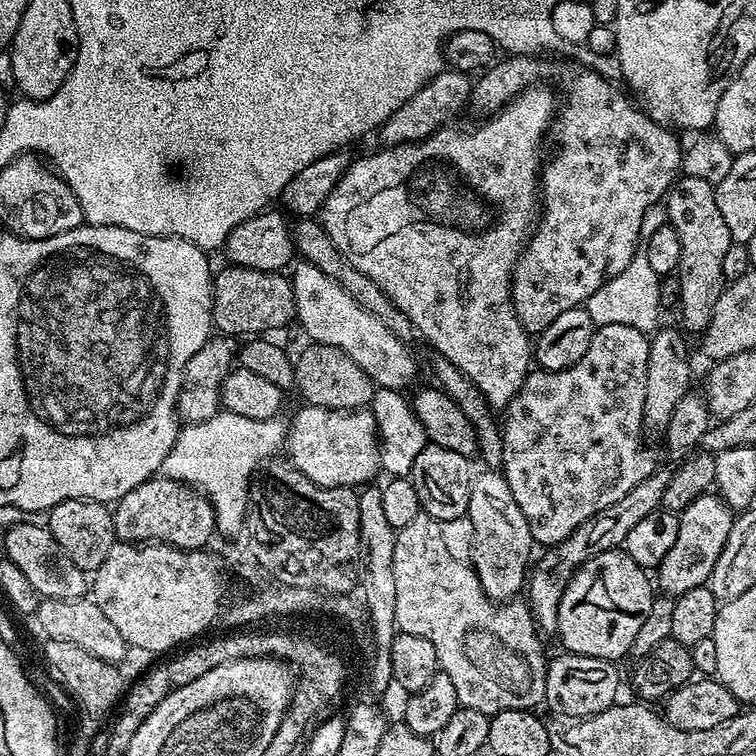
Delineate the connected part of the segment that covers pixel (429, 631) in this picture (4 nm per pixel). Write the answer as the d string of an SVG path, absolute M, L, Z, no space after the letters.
M421 514L397 531L392 564L397 595L397 629L426 638L426 642L434 646L439 671L445 672L450 682L454 682L461 708L482 710L490 718L502 710L535 709L535 704L544 704L548 669L541 633L523 599L496 603L488 598L478 582L476 569L472 567L471 550L472 527L467 516L439 520Z

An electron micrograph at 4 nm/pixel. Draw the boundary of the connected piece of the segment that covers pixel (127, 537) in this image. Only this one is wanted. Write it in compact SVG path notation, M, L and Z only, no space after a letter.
M163 474L134 486L130 494L115 501L111 511L116 540L125 544L155 542L172 548L204 550L209 547L212 536L217 535L216 515L203 492Z

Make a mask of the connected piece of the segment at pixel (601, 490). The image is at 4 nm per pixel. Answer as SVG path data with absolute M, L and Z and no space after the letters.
M633 326L597 327L590 350L586 350L574 366L557 372L529 371L514 398L503 409L502 475L537 545L561 544L579 524L598 514L598 510L614 506L618 498L626 498L638 482L656 471L657 461L640 452L640 435L646 432L644 407L649 343L649 337Z

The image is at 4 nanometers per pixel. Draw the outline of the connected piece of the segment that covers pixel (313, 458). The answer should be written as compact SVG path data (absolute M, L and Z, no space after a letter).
M303 405L302 409L300 409L292 418L289 419L286 431L285 431L285 451L288 452L289 461L292 466L296 468L300 473L303 474L304 477L309 478L310 481L314 482L316 485L320 485L323 488L358 488L372 481L375 481L376 474L381 471L380 466L380 442L379 436L377 434L377 426L374 422L373 414L369 409L355 409L355 410L340 410L340 409L332 409L326 407L318 407L318 406L310 406Z

